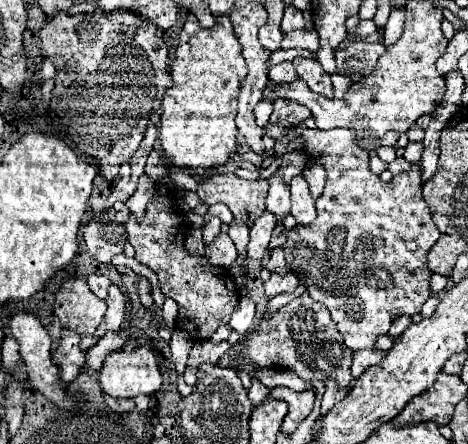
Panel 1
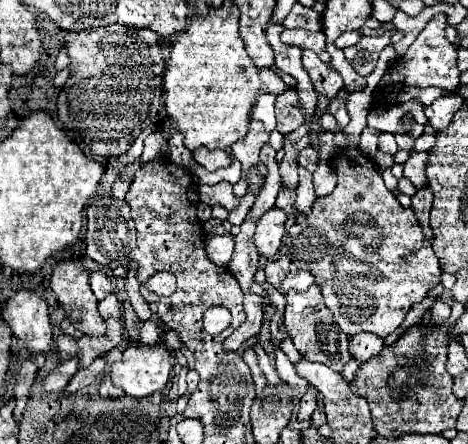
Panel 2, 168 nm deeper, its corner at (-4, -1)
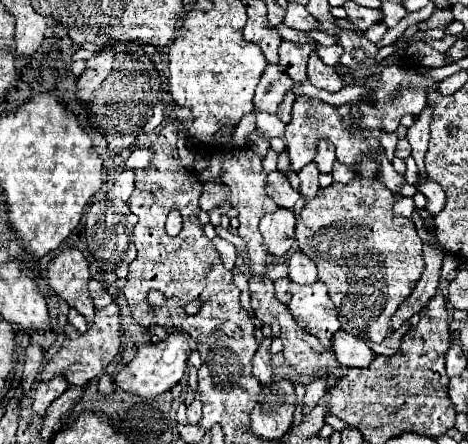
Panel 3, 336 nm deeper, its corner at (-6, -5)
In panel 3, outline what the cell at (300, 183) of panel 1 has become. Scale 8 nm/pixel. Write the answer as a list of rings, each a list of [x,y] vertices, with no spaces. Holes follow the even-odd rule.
[[[308,163],[300,173],[300,195],[306,199],[306,201],[312,201],[320,189],[318,185],[318,167],[314,163]]]

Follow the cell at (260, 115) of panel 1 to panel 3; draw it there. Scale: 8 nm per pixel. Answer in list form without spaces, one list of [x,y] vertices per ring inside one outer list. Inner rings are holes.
[[[260,111],[260,113],[256,113],[256,127],[258,127],[258,131],[260,131],[262,135],[266,135],[268,139],[272,139],[272,137],[280,137],[280,139],[282,139],[286,125],[278,119],[278,115]]]

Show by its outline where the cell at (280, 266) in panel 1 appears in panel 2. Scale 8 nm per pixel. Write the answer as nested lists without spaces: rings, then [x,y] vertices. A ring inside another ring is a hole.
[[[282,257],[282,259],[278,259],[278,261],[266,263],[266,267],[264,267],[264,271],[266,271],[266,281],[268,281],[272,287],[278,287],[280,281],[288,275],[288,265],[290,265],[290,261],[288,261],[286,257]]]

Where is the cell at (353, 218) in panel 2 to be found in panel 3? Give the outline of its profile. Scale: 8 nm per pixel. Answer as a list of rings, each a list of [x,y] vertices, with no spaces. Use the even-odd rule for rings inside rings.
[[[354,177],[346,185],[332,183],[328,189],[320,189],[316,199],[304,205],[296,223],[298,249],[316,263],[318,279],[328,287],[328,295],[338,309],[342,329],[346,333],[362,335],[372,343],[382,343],[394,333],[390,321],[400,303],[416,287],[424,269],[418,229],[410,219],[392,213],[392,203],[392,191],[378,179]]]

